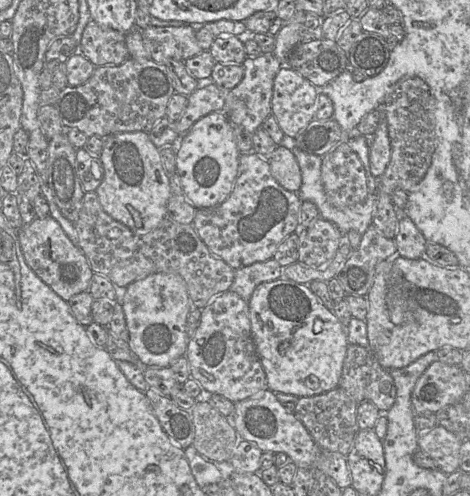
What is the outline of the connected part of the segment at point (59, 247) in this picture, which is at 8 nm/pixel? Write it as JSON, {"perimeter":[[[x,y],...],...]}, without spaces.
{"perimeter":[[[36,217],[30,224],[17,229],[17,237],[27,265],[64,301],[88,290],[93,276],[90,264],[53,217]]]}

